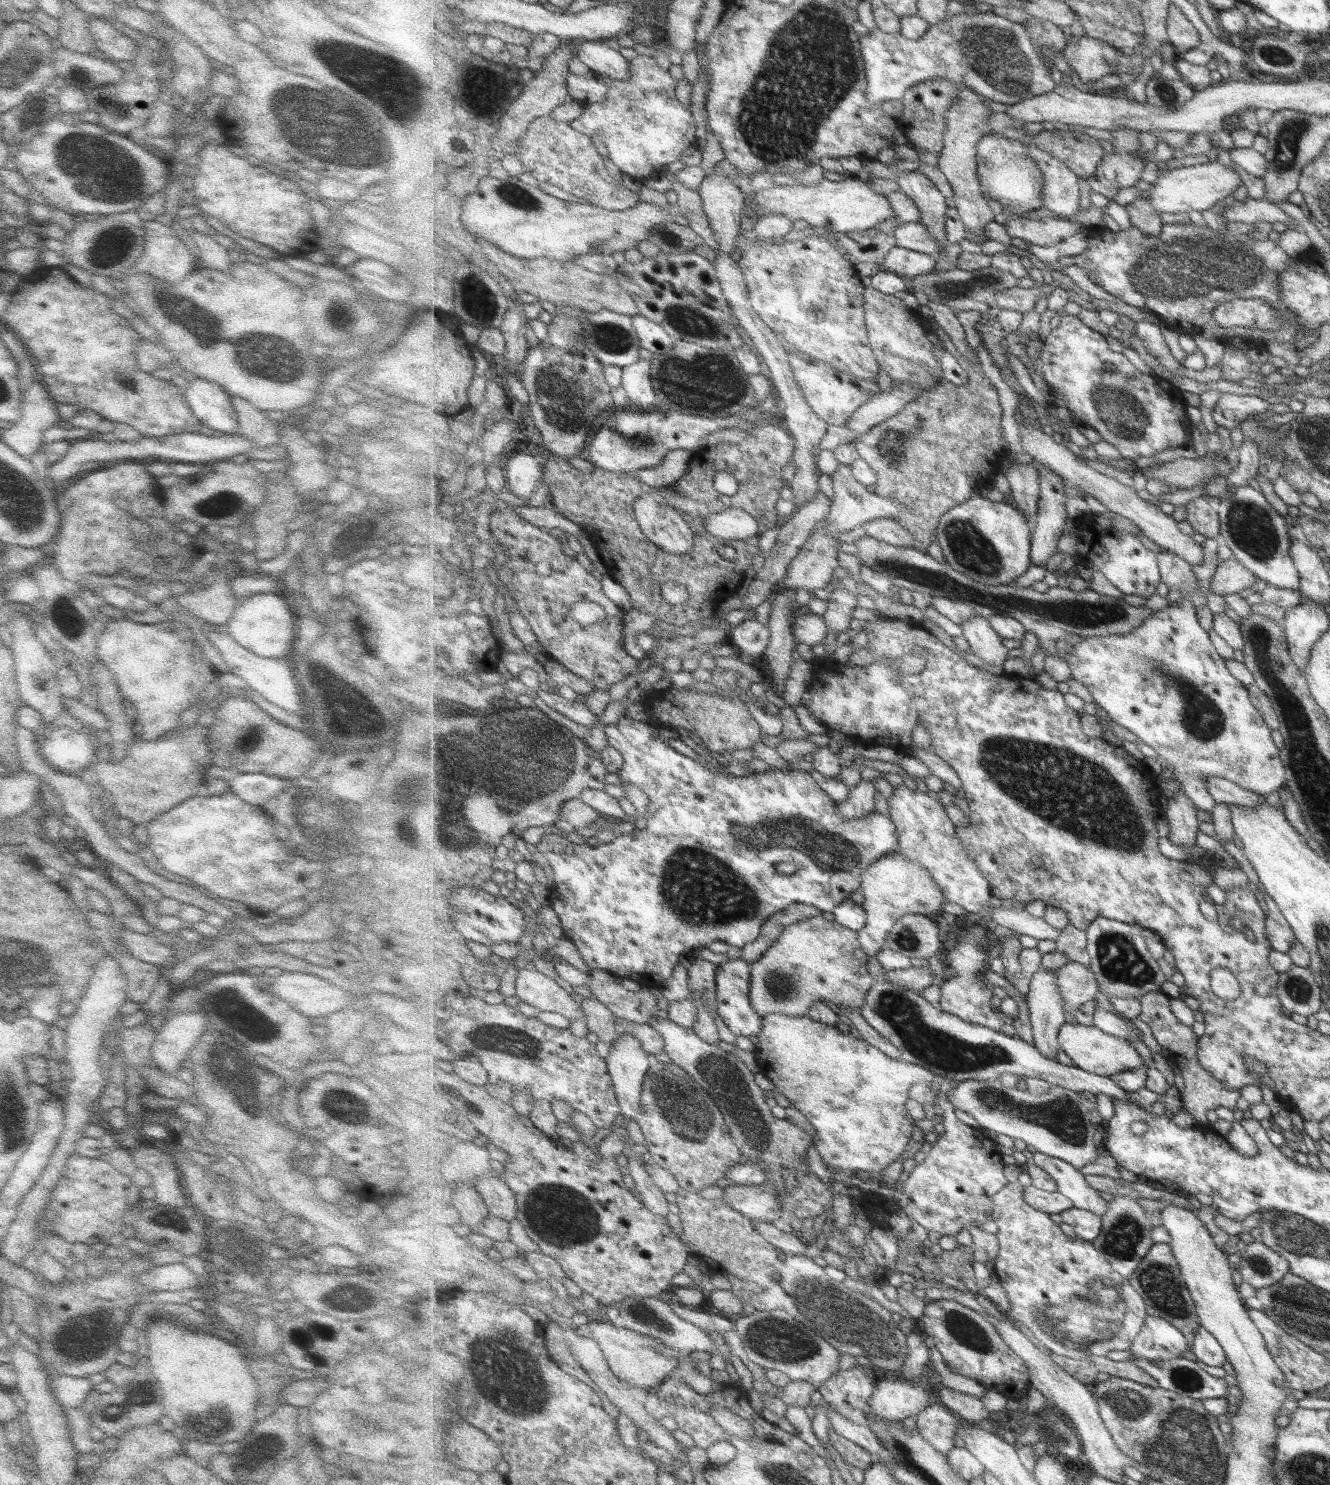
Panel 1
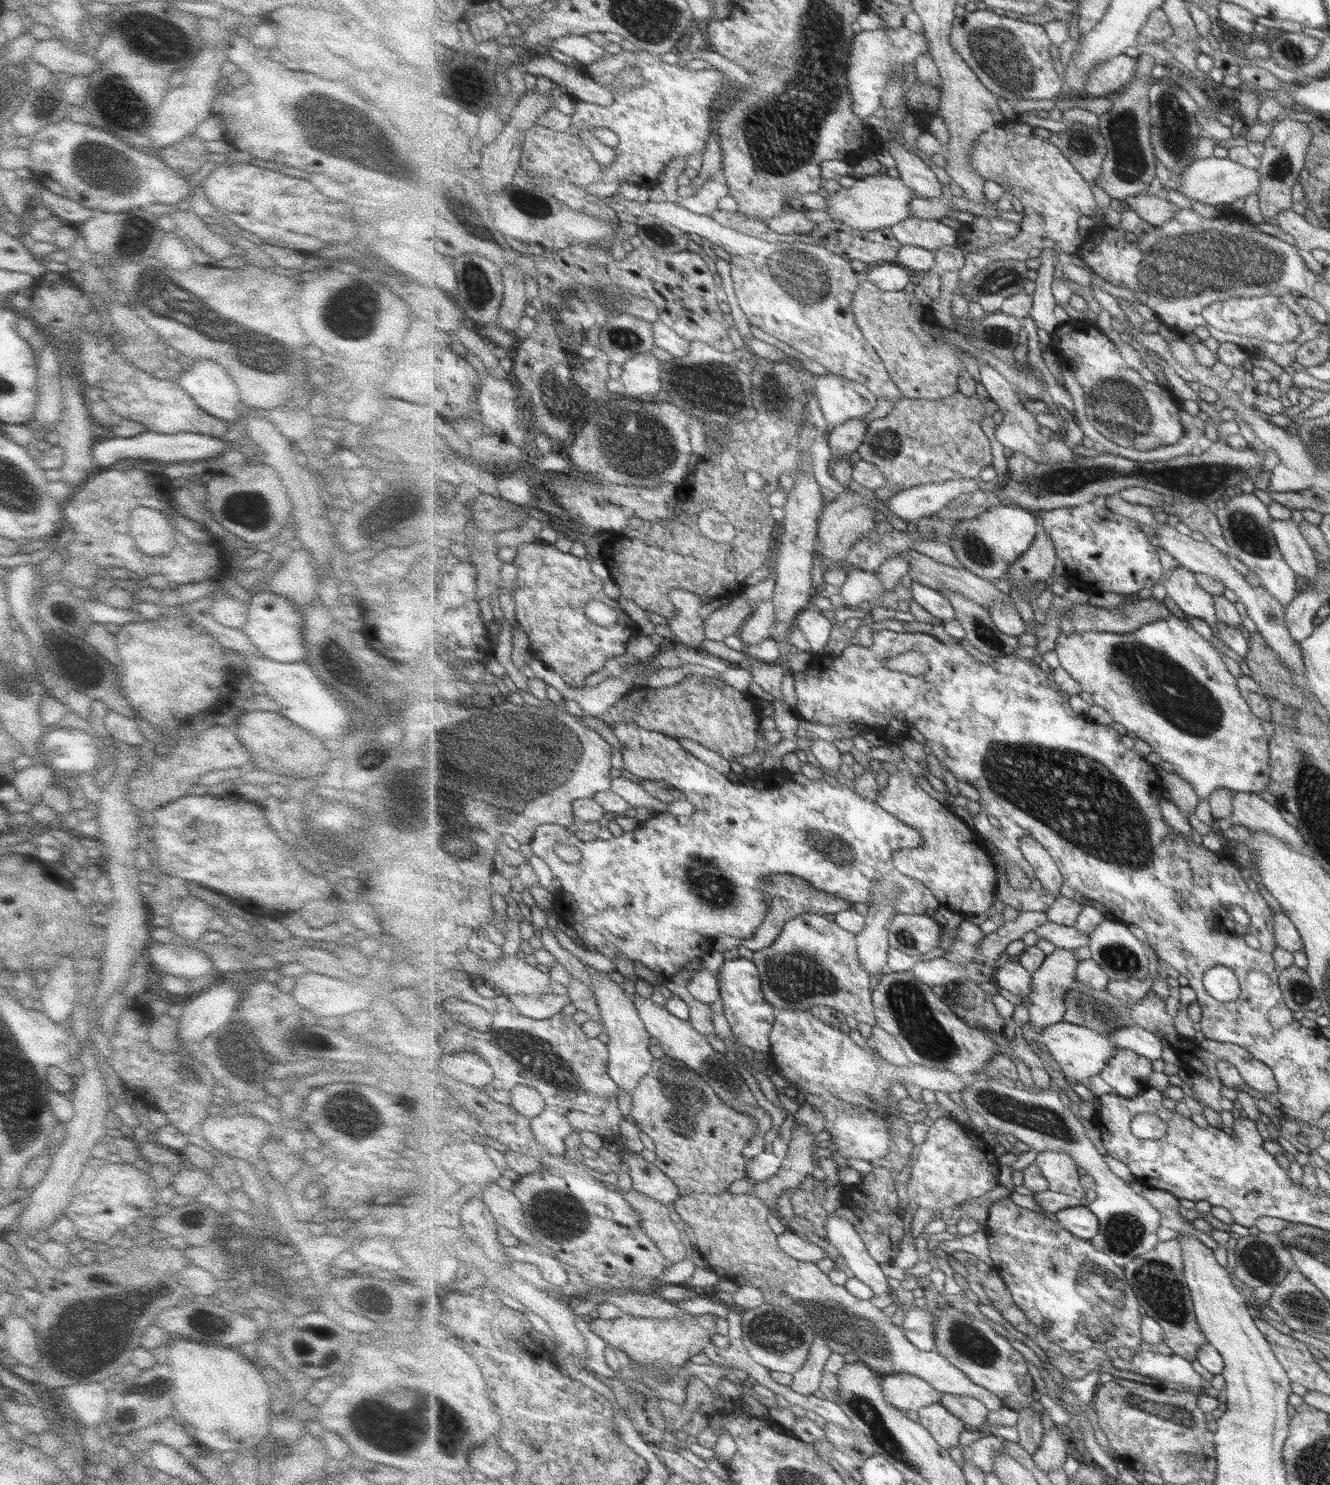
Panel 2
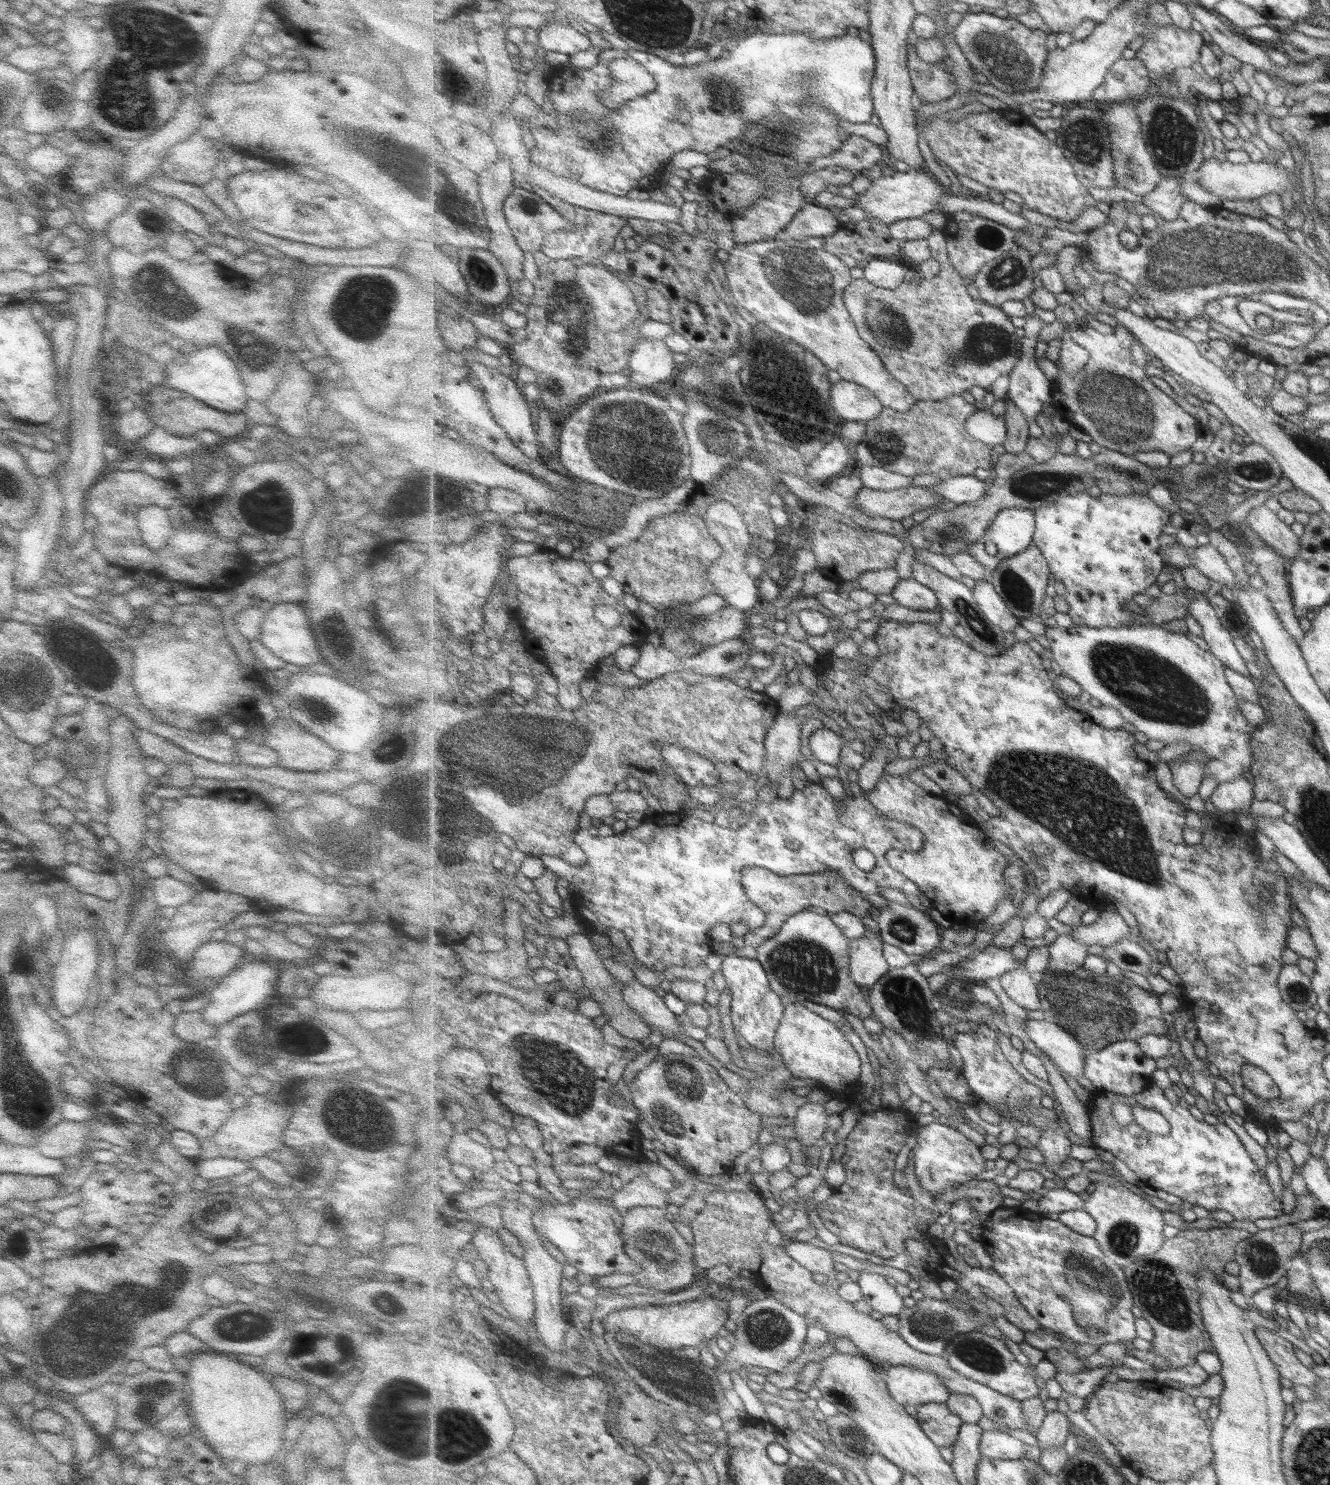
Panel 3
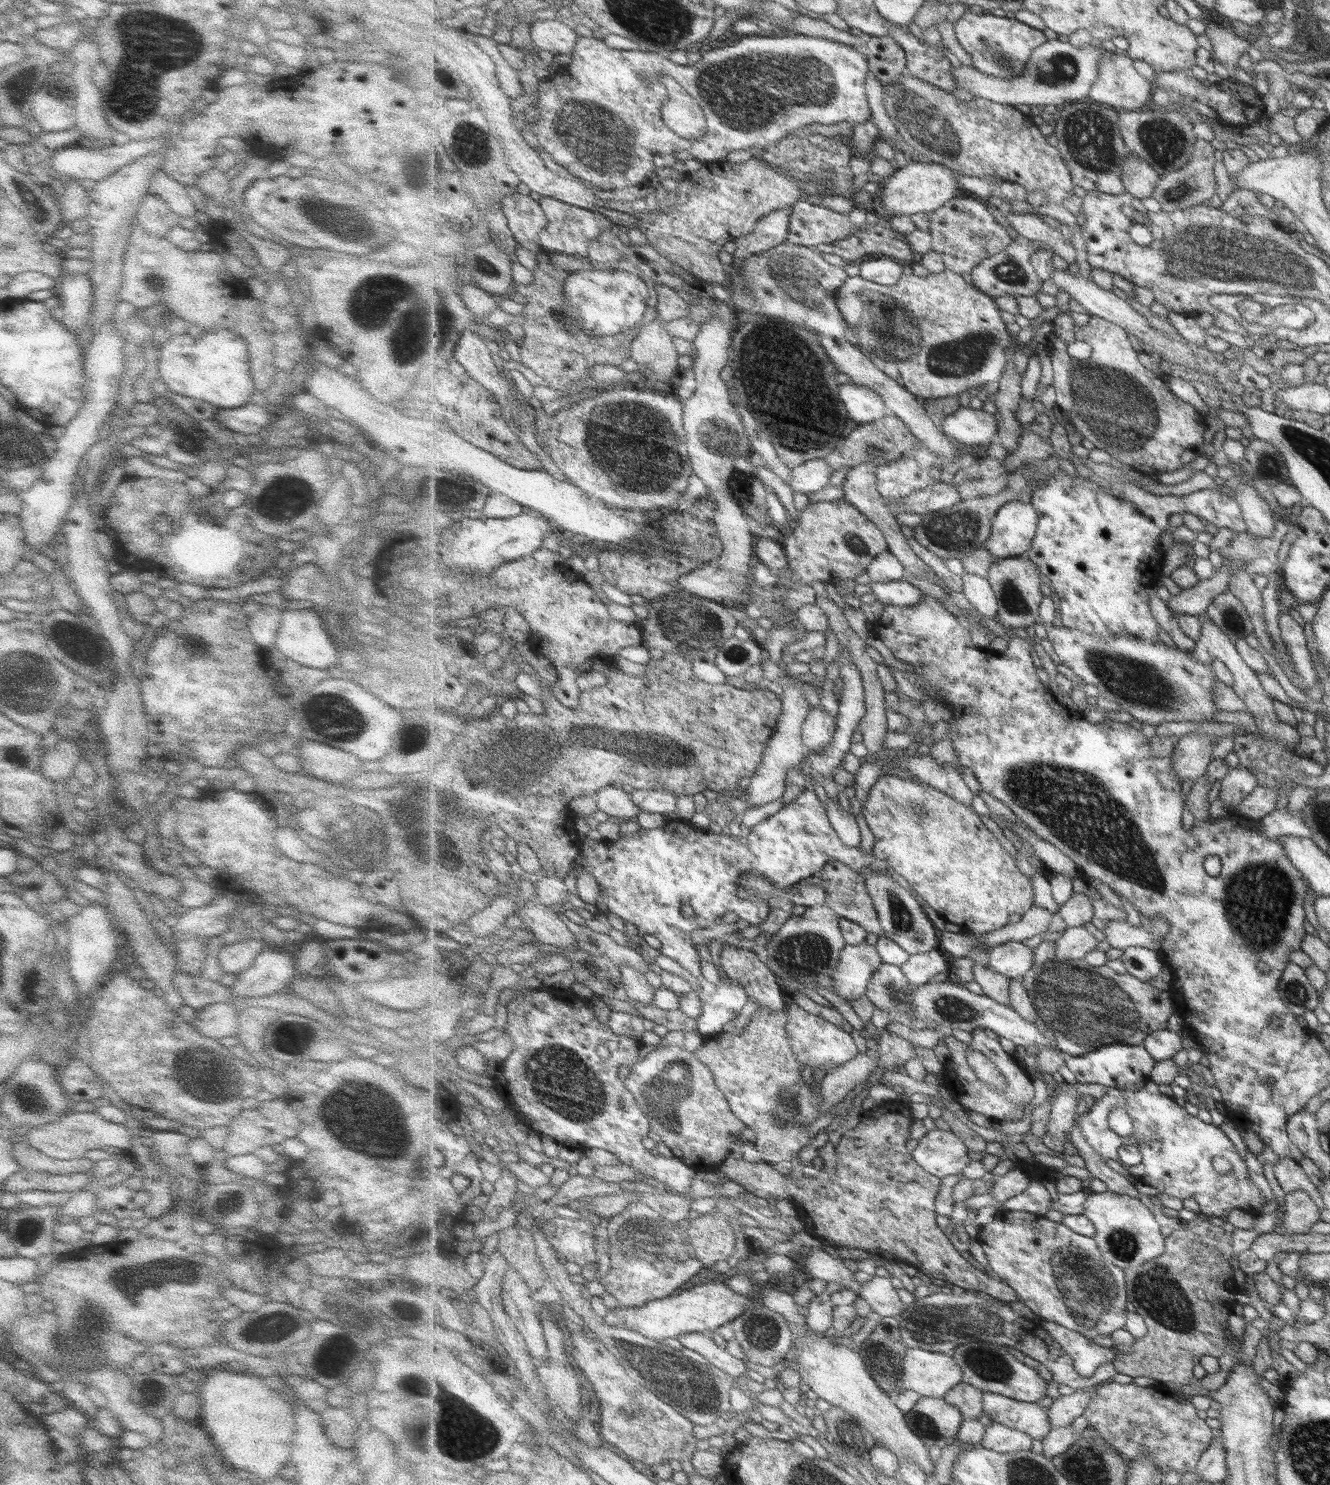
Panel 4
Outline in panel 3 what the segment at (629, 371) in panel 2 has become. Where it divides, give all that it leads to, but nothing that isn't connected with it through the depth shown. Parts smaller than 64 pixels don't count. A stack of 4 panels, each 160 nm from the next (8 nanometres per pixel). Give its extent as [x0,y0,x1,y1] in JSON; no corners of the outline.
[629,338,680,388]

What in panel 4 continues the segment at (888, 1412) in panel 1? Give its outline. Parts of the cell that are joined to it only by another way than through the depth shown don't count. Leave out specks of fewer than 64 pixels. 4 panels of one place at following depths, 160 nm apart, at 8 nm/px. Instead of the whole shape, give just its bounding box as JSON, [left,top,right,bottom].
[897,1348,963,1398]

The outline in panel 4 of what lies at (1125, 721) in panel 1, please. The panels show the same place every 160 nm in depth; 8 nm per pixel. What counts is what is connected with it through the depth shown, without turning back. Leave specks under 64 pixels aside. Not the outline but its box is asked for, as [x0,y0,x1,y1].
[1047,626,1219,726]

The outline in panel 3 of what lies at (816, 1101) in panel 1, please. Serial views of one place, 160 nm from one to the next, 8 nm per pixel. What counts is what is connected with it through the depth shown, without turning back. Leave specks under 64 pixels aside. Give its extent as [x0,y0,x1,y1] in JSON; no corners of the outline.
[775,1003,977,1317]

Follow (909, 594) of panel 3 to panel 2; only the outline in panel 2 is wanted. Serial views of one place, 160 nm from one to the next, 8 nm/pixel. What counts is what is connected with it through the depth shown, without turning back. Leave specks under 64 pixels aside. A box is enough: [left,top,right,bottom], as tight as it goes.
[911,581,956,621]

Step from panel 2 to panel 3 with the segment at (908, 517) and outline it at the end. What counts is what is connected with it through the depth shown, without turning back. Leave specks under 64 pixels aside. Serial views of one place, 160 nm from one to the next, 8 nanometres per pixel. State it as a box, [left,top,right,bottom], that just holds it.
[932,476,985,504]

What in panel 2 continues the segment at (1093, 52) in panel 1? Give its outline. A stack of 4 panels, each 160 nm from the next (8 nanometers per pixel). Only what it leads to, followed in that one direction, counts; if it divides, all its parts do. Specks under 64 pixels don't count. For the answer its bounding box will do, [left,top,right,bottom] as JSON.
[1084,53,1137,98]

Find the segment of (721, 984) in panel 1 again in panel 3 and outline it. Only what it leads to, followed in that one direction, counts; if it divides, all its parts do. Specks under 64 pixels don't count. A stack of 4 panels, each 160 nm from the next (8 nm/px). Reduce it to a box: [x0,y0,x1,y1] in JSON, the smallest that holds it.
[722,955,785,1051]

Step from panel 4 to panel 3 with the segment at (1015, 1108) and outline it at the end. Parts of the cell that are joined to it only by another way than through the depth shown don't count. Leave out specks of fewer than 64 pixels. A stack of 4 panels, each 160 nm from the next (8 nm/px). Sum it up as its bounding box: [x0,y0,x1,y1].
[953,1022,1043,1108]

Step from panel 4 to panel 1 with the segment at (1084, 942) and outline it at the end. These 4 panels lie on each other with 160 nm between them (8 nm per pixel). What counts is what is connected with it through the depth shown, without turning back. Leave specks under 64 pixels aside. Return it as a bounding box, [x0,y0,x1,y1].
[1027,971,1068,1060]

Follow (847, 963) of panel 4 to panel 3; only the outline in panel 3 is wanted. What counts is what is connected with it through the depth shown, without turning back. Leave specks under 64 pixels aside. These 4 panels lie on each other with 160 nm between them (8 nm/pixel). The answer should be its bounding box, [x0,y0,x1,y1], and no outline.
[850,931,891,991]

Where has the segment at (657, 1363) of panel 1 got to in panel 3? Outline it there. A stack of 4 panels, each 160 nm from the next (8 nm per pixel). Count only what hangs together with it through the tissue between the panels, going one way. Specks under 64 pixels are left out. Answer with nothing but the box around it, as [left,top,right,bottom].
[601,1296,733,1354]

